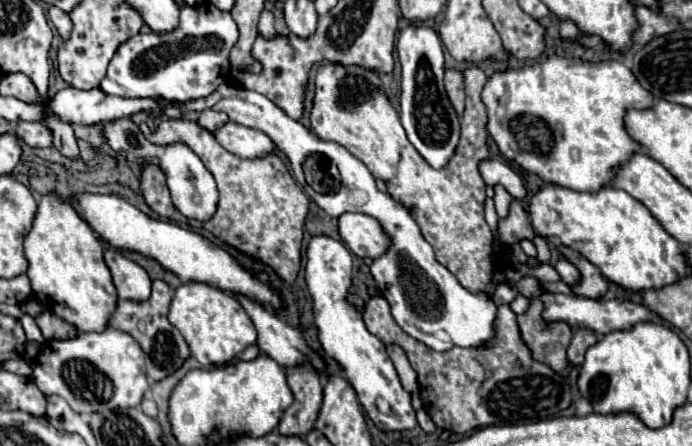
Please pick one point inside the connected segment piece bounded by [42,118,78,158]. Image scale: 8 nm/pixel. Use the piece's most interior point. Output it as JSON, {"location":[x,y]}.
{"location":[63,139]}

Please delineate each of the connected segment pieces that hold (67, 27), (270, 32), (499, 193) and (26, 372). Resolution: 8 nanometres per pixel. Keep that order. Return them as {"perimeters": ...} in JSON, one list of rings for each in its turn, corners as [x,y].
{"perimeters":[[[[50,6],[50,8],[48,8],[48,16],[50,16],[52,24],[56,26],[56,30],[60,32],[60,36],[66,40],[66,38],[68,38],[68,32],[72,30],[72,22],[70,22],[68,14],[66,14],[64,10],[56,8],[56,6]]],[[[264,10],[264,12],[262,12],[262,16],[260,16],[258,32],[260,32],[260,36],[262,36],[262,38],[266,38],[266,40],[276,38],[276,30],[274,30],[274,16],[272,16],[268,10]]],[[[496,186],[494,188],[494,202],[496,202],[496,212],[498,212],[498,218],[506,218],[508,216],[508,208],[510,208],[510,202],[512,202],[512,196],[502,188],[502,186]]],[[[18,358],[18,360],[8,360],[8,362],[4,362],[4,364],[8,364],[8,372],[22,374],[22,376],[32,376],[30,364],[28,364],[24,358]]]]}

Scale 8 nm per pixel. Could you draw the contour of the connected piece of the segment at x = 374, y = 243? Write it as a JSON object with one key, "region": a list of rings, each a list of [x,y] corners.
{"region":[[[342,214],[338,218],[338,228],[340,228],[340,236],[342,236],[342,242],[346,244],[346,248],[360,258],[368,256],[368,258],[376,260],[390,248],[390,236],[382,230],[382,224],[368,214]]]}

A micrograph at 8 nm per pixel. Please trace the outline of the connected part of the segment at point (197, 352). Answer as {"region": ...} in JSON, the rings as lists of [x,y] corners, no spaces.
{"region":[[[188,282],[176,288],[168,320],[186,338],[192,356],[202,366],[224,366],[256,342],[256,328],[236,298],[208,284]]]}

